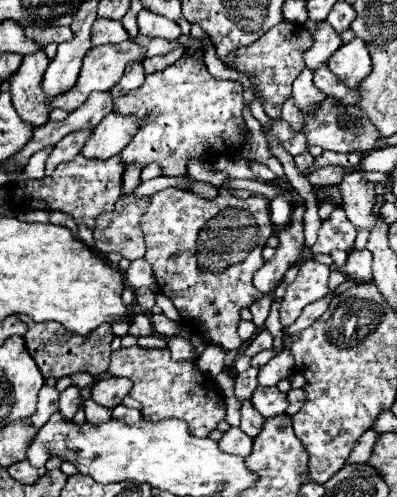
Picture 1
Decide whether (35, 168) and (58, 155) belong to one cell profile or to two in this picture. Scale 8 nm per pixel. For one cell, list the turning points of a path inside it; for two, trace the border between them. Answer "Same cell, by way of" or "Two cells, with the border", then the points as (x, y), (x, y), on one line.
Two cells, with the border (45, 178), (46, 159), (48, 158), (48, 155), (52, 152), (53, 148)

